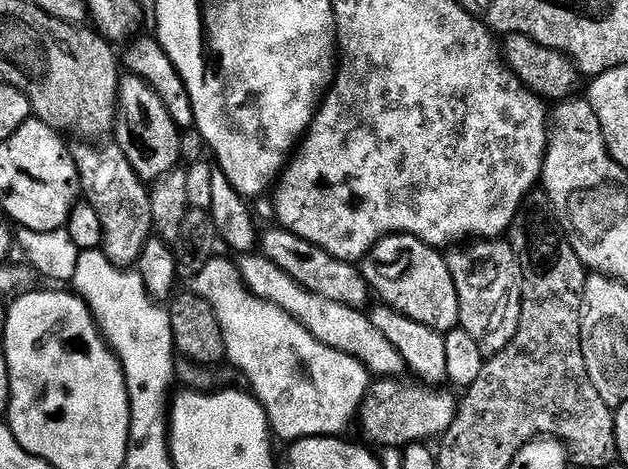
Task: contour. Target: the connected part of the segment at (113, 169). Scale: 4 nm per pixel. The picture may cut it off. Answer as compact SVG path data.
M109 143L102 149L96 149L93 145L96 144L74 144L72 152L81 176L84 198L88 205L99 211L99 223L103 223L103 252L112 265L136 266L153 233L149 189L141 176L133 170L131 163L127 163L127 155L123 155L116 143Z

